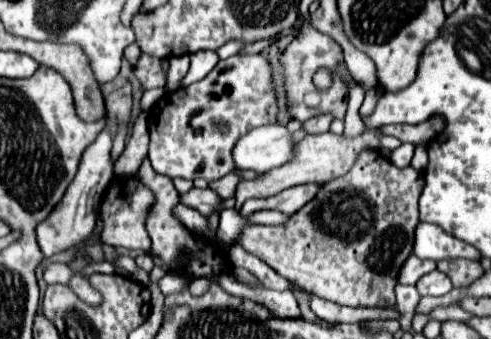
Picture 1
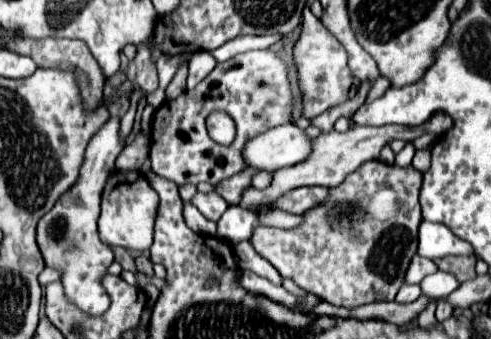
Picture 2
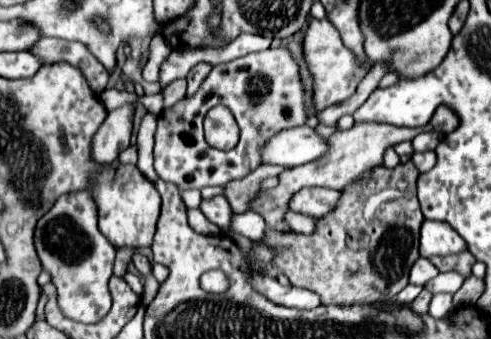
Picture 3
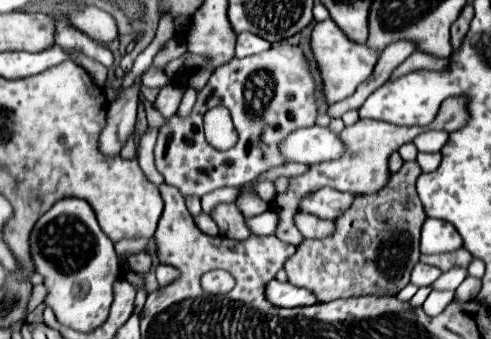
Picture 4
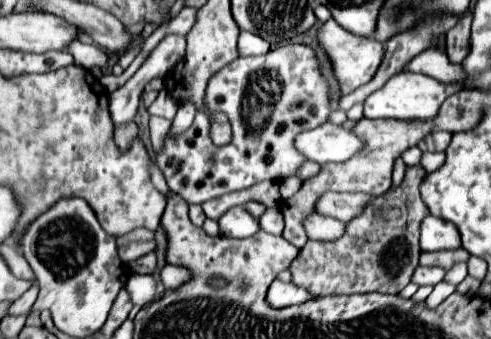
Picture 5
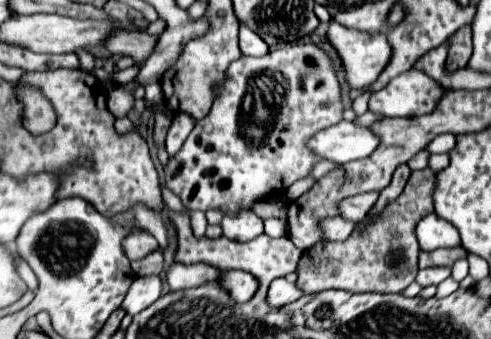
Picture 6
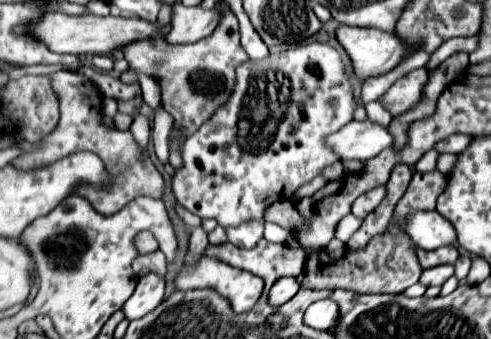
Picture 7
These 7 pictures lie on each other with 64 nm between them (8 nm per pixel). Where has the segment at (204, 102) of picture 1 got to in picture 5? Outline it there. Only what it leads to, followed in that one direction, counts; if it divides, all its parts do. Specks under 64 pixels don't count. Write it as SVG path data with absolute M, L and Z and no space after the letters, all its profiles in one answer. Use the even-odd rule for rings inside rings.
M288 44L282 48L274 48L264 56L236 58L220 72L216 72L216 76L212 76L212 80L208 82L206 88L208 114L198 112L190 130L184 132L176 142L166 138L162 154L156 156L158 168L162 170L168 188L174 194L182 196L186 204L204 204L228 192L248 190L264 180L282 182L290 176L296 176L300 166L306 162L304 156L296 152L294 146L296 136L300 132L326 124L330 118L330 104L332 104L330 84L322 74L322 66L320 60L316 58L316 52L308 44ZM216 112L224 112L232 126L232 140L224 146L214 144L210 138L210 126L212 126L210 114Z

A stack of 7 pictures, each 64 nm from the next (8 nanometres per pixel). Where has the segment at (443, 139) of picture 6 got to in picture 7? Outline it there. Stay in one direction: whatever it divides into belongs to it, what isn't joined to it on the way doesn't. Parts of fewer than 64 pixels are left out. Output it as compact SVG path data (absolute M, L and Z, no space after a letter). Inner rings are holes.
M454 134L450 136L448 140L442 140L440 144L436 144L436 150L438 152L452 152L452 154L462 154L468 144L472 142L474 138L472 136L464 136L464 134Z

